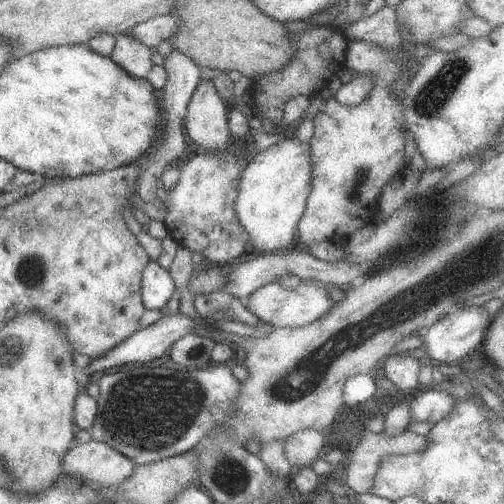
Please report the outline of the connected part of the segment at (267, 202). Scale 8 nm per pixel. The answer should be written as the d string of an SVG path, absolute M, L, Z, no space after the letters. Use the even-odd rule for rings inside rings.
M296 138L280 139L266 150L251 153L248 166L238 181L238 194L234 201L234 210L240 226L248 234L248 242L261 253L279 252L290 248L296 238L296 226L304 214L308 193L312 186L312 162L310 162L310 144Z

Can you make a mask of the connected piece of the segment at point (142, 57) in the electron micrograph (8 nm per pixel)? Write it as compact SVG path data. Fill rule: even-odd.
M127 31L116 37L115 47L110 58L116 62L124 72L134 78L145 78L153 67L152 50L140 40L134 40Z

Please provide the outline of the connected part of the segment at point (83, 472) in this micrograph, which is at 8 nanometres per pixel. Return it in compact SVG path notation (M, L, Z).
M92 439L73 444L64 455L63 463L64 474L78 476L94 490L120 484L136 470L136 464L130 458L122 456L112 446Z

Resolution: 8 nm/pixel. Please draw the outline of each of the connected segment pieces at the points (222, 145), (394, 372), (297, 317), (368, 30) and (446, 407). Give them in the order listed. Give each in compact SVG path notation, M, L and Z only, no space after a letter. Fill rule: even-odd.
M200 78L184 118L188 138L204 152L224 152L232 141L227 123L229 111L230 106L222 100L212 80Z
M408 352L393 354L382 362L384 376L400 390L416 390L420 370L427 361L409 356Z
M276 281L264 284L256 292L246 296L243 305L258 319L270 323L275 328L306 326L306 324L310 324L310 322L314 322L314 320L318 320L318 318L322 318L324 314L330 312L330 308L334 306L334 302L330 298L330 290L333 286L332 284L322 284L321 286L300 285L288 290L282 288Z
M388 4L370 15L364 15L348 26L344 33L348 41L370 40L372 44L388 50L396 50L402 44L400 26L396 22L396 9Z
M432 387L422 390L410 406L410 422L426 422L431 426L446 418L454 410L457 399L450 396L450 393L438 391Z

